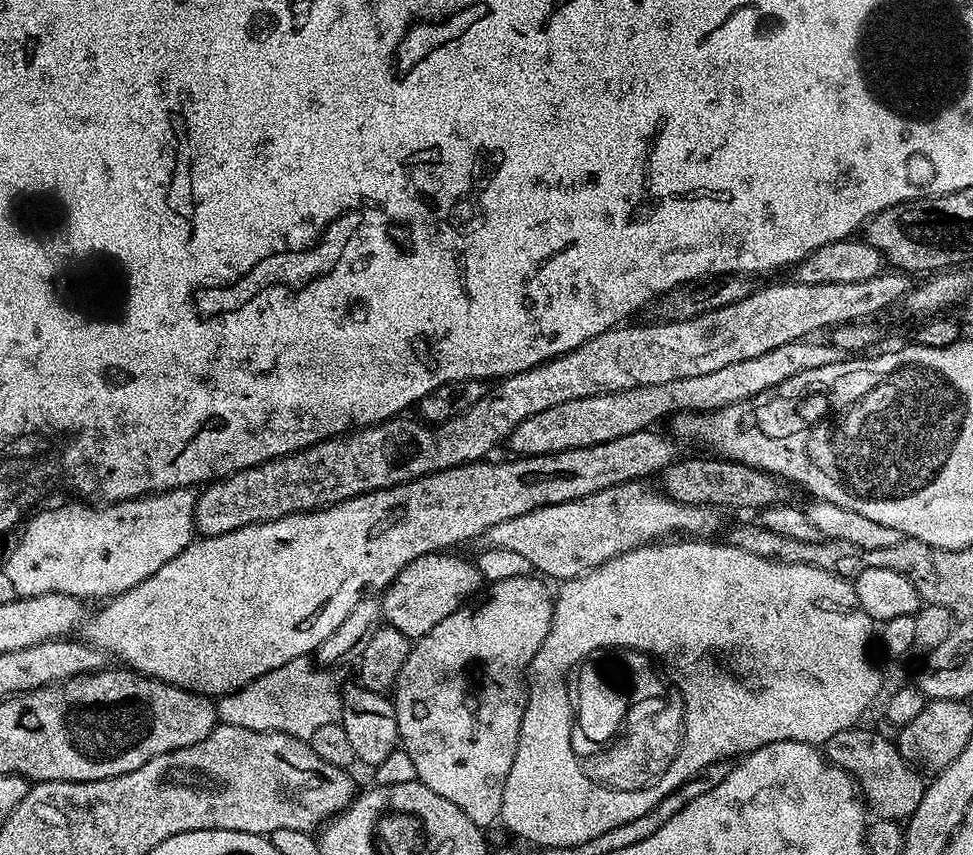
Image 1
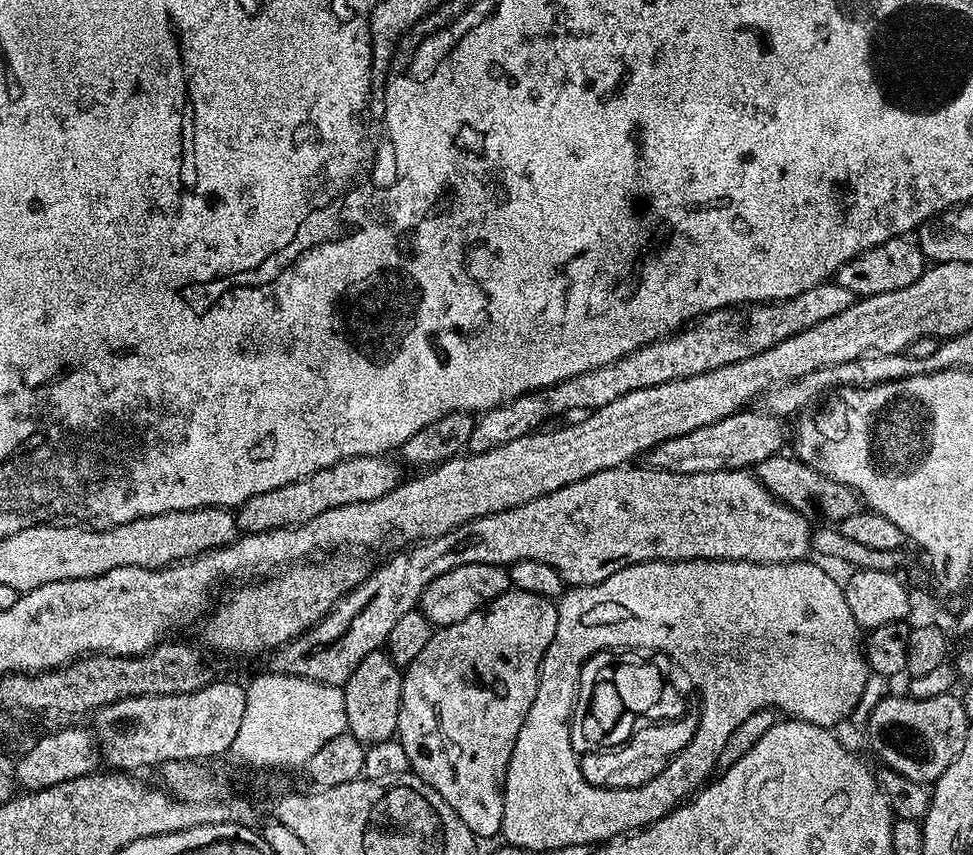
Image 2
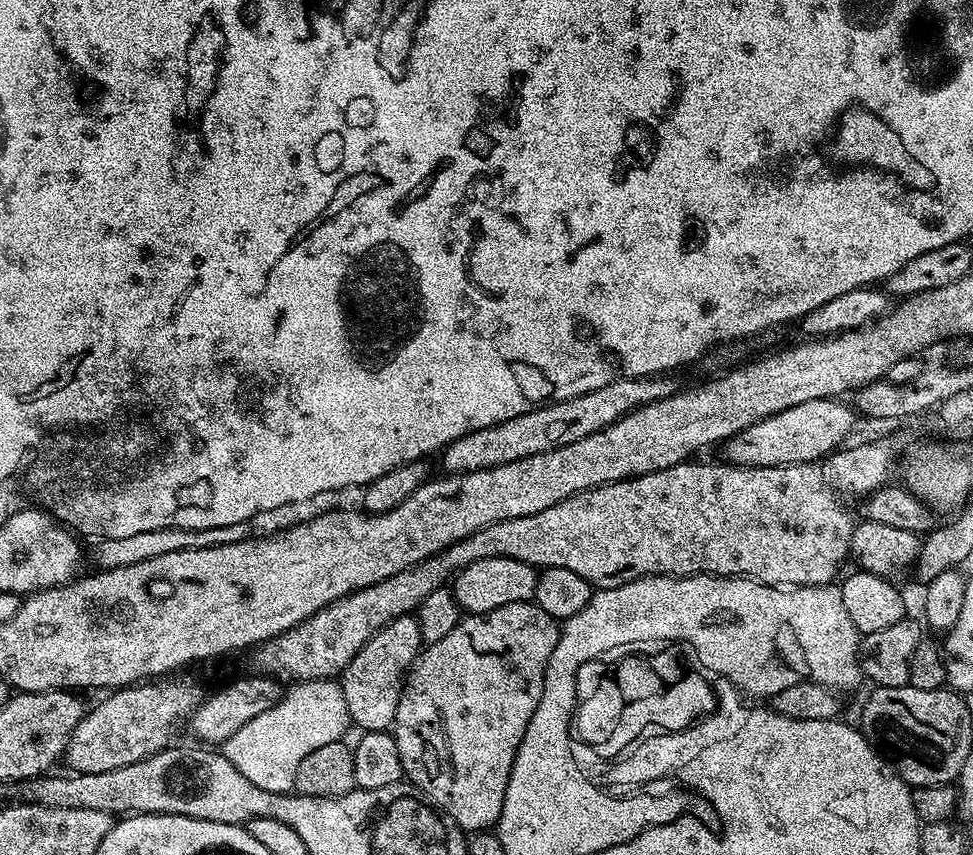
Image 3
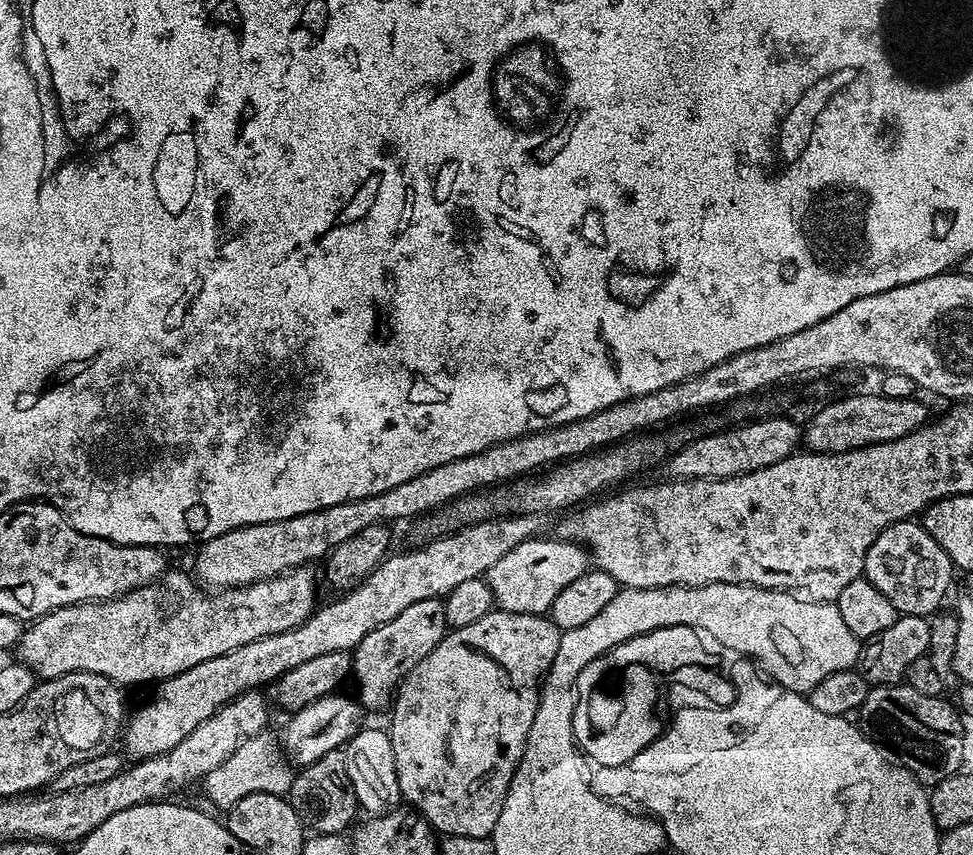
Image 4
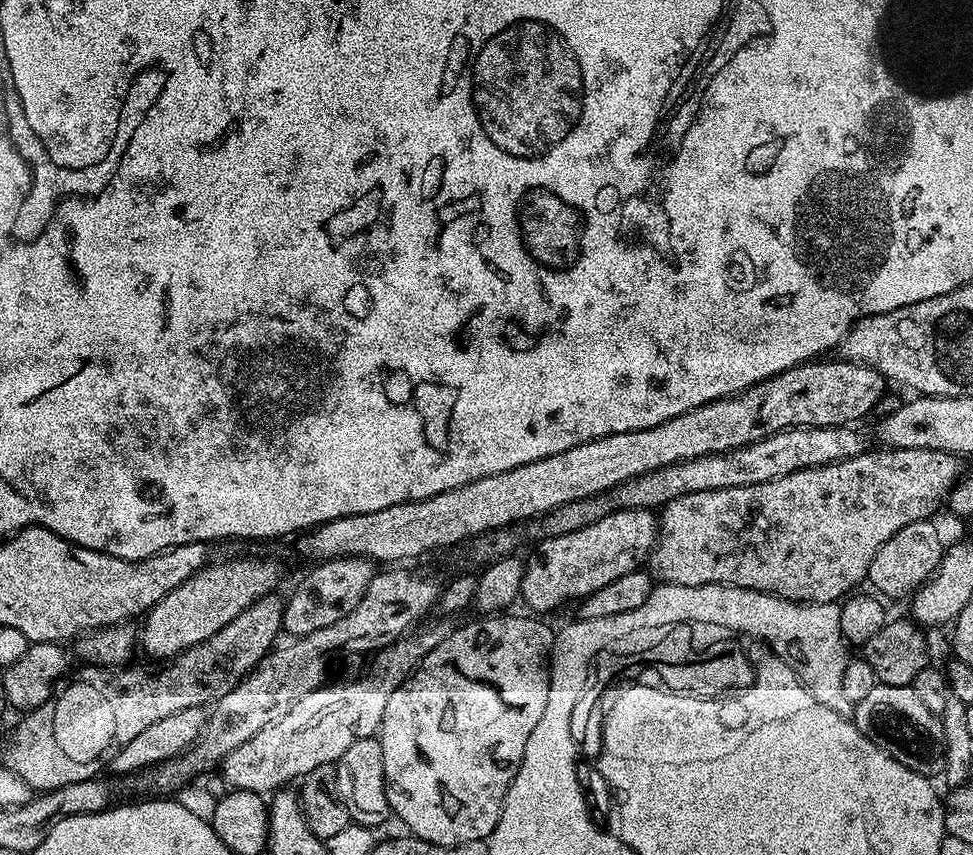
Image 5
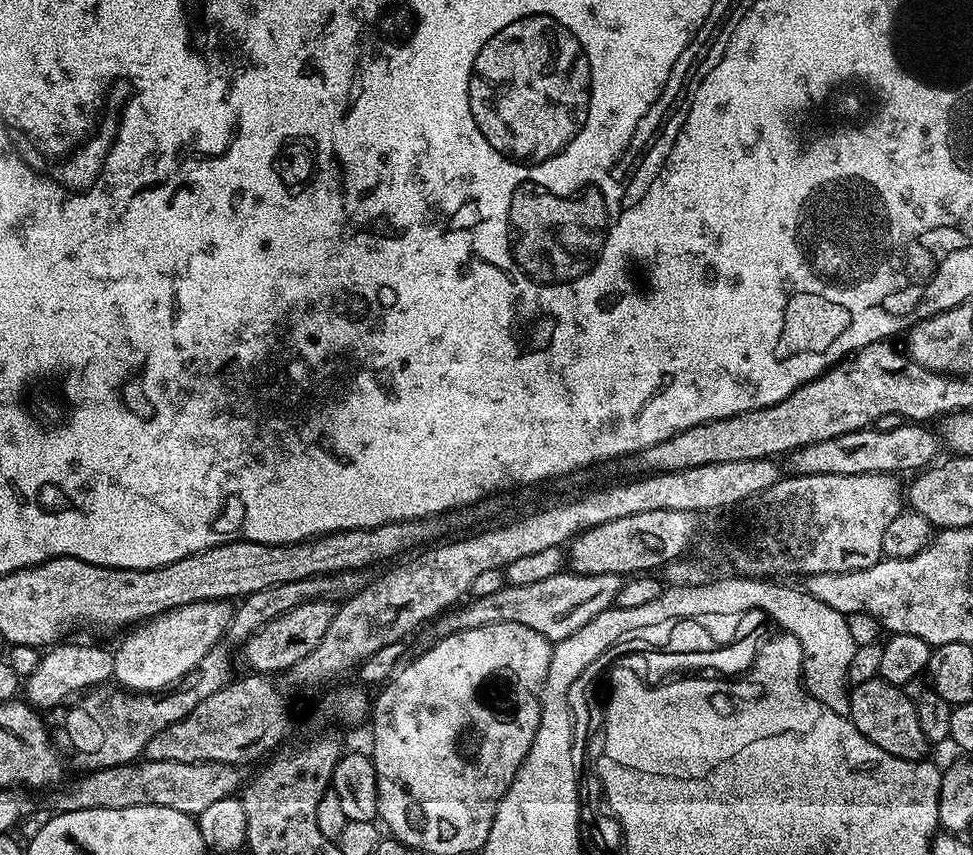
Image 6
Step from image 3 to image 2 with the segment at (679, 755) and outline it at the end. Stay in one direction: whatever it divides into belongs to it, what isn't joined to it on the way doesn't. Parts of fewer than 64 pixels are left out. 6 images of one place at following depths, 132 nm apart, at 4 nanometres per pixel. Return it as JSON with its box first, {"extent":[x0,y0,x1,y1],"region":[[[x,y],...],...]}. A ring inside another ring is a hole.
{"extent":[579,718,695,788],"region":[[[680,718],[671,732],[661,732],[658,727],[645,726],[633,731],[632,736],[616,748],[616,756],[595,756],[593,752],[579,757],[582,778],[599,788],[637,788],[645,784],[651,776],[657,776],[676,753],[681,752],[690,742],[695,725],[686,718]],[[641,731],[641,732],[640,732]],[[652,764],[652,768],[648,768]]]}

